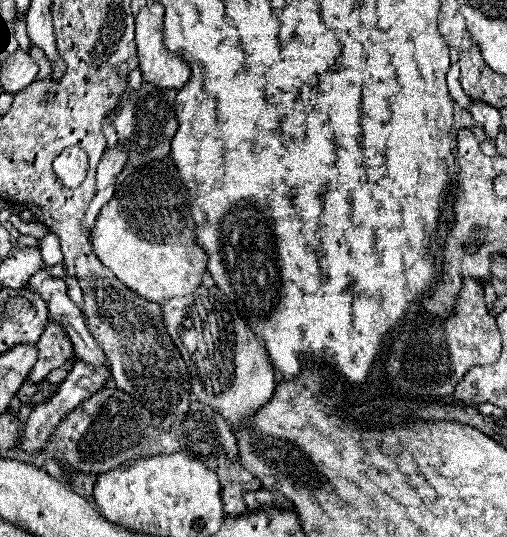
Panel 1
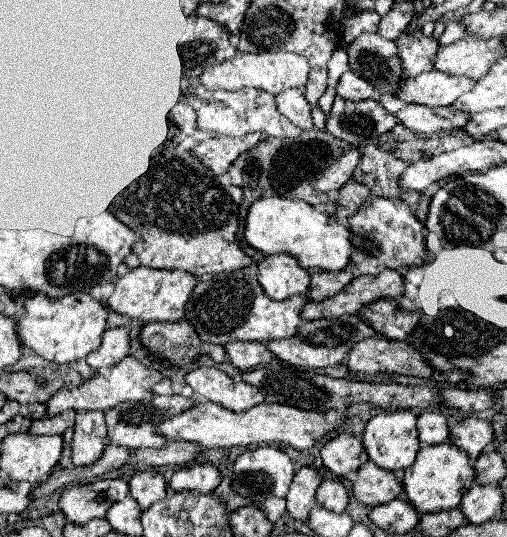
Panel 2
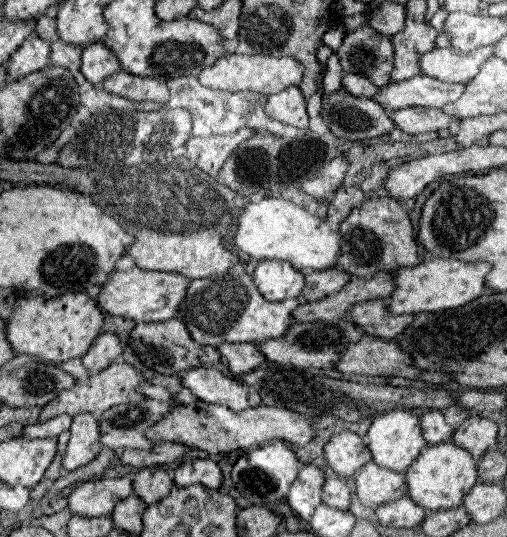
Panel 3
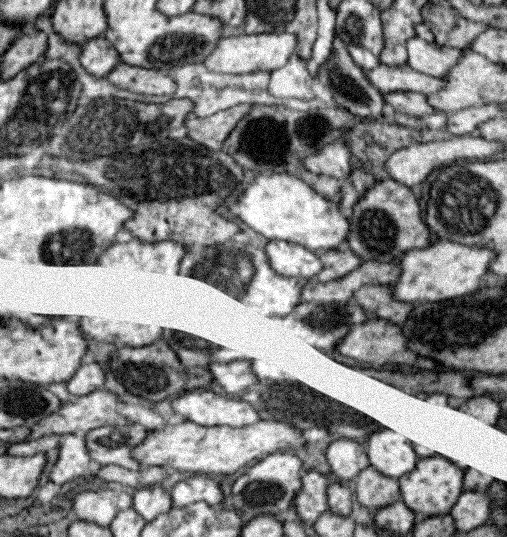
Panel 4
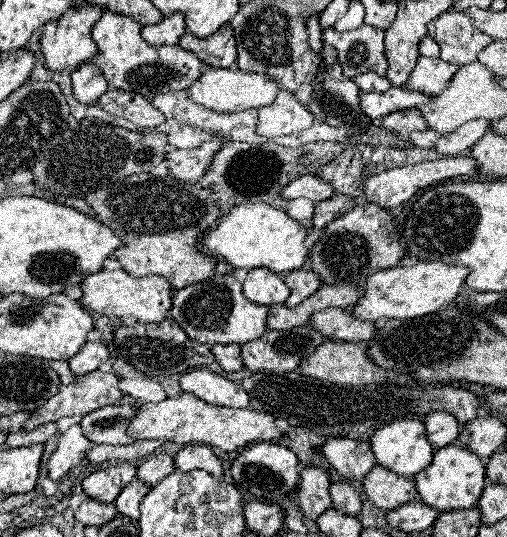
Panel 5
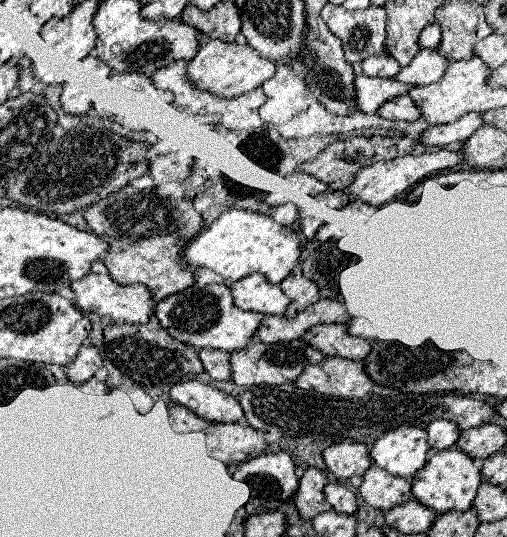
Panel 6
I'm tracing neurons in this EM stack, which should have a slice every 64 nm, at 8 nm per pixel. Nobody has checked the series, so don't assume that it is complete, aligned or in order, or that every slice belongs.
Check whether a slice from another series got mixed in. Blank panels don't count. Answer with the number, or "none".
1

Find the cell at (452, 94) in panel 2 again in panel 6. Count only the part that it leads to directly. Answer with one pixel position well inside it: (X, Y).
(372, 93)

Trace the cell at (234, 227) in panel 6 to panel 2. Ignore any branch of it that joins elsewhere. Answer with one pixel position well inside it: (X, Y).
(274, 225)

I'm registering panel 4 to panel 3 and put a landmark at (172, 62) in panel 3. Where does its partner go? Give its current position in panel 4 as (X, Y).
(181, 53)

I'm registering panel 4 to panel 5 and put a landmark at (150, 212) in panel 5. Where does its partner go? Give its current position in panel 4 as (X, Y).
(157, 180)

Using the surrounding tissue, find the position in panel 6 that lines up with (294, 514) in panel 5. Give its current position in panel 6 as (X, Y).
(288, 521)

